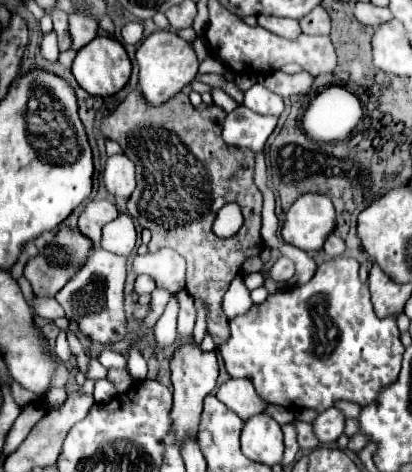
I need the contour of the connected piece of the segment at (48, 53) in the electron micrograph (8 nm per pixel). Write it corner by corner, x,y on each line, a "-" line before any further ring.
55,32
43,36
43,42
41,42
41,56
49,62
57,62
57,56
59,56
59,50
57,50
57,36

